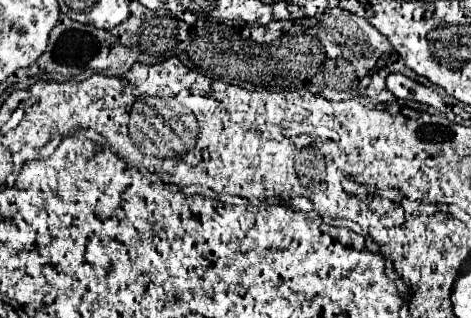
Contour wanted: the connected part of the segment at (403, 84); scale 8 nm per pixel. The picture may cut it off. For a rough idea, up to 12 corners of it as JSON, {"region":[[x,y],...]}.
{"region":[[390,74],[386,88],[404,100],[438,106],[440,94],[404,76]]}

